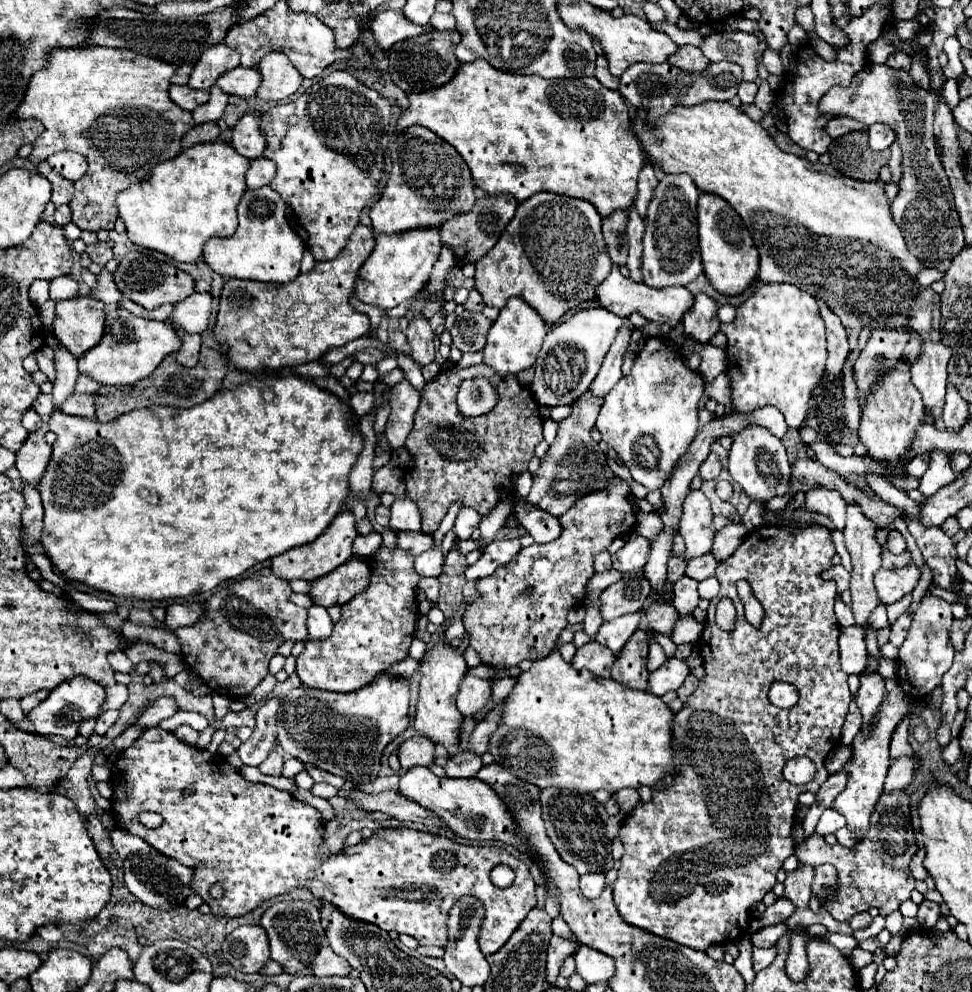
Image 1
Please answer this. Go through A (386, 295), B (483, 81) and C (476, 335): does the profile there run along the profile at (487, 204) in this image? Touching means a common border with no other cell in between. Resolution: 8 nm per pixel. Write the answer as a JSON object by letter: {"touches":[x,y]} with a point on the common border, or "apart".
{"A":{"touches":[439,236]},"B":{"touches":[505,193]},"C":"apart"}

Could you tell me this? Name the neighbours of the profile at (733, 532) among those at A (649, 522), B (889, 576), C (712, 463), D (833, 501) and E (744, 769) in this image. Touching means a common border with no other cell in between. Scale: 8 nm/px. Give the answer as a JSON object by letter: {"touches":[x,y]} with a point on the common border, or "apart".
{"A":"apart","B":"apart","C":"apart","D":"apart","E":{"touches":[735,551]}}

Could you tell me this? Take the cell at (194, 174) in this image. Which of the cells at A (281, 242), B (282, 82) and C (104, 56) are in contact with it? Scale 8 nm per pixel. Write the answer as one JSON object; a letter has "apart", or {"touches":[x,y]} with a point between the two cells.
{"A":{"touches":[230,234]},"B":"apart","C":{"touches":[142,180]}}

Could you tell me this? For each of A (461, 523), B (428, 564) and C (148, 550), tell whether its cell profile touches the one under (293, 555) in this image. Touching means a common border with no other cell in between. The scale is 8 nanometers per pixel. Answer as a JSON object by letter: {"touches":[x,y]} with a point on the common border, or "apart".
{"A":"apart","B":"apart","C":{"touches":[309,541]}}

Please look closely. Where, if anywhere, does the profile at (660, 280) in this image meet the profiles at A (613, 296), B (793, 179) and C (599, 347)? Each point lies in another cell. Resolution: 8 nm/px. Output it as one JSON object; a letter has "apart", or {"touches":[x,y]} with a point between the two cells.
{"A":{"touches":[663,287]},"B":{"touches":[689,176]},"C":"apart"}

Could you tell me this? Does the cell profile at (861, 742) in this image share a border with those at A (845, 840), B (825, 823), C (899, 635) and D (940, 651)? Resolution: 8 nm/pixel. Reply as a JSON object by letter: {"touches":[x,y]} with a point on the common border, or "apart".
{"A":{"touches":[852,832]},"B":{"touches":[841,814]},"C":"apart","D":{"touches":[902,688]}}

